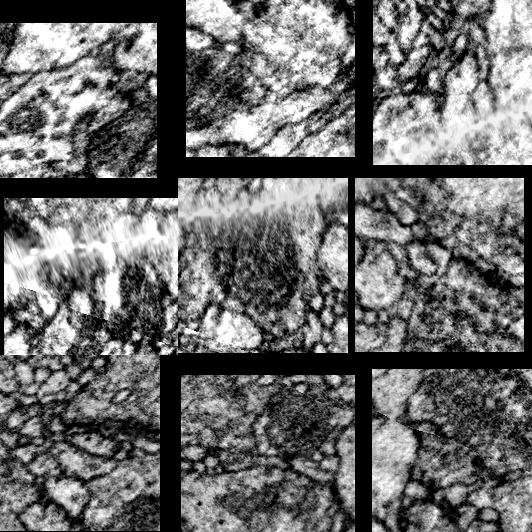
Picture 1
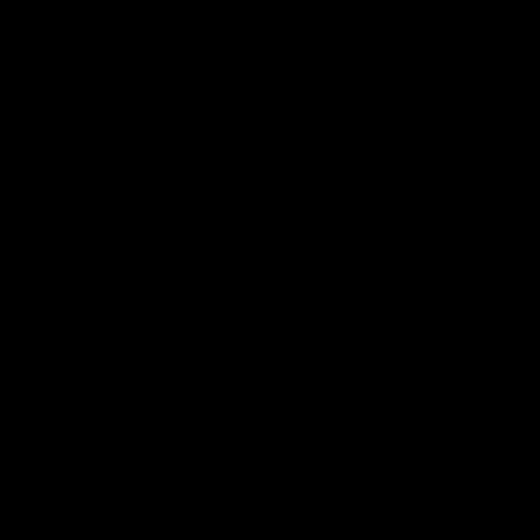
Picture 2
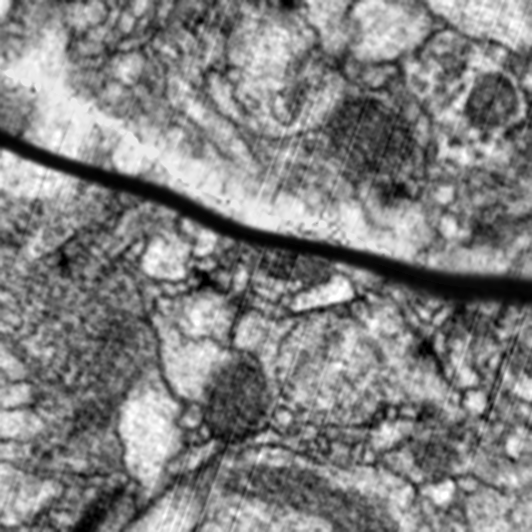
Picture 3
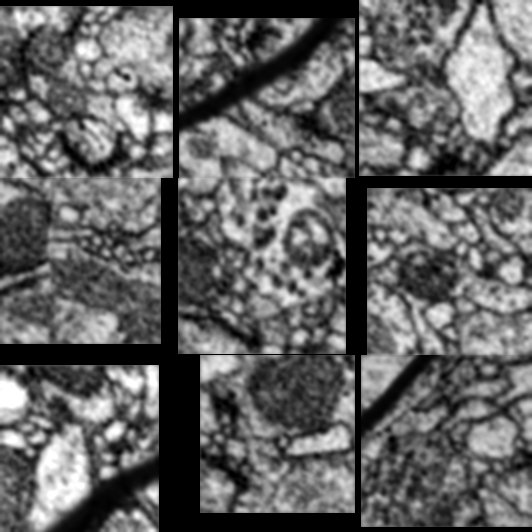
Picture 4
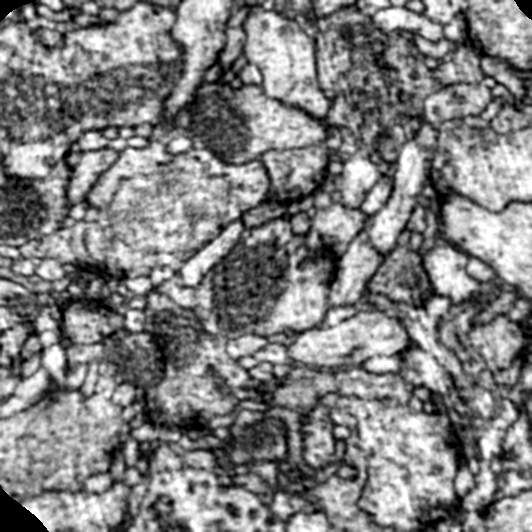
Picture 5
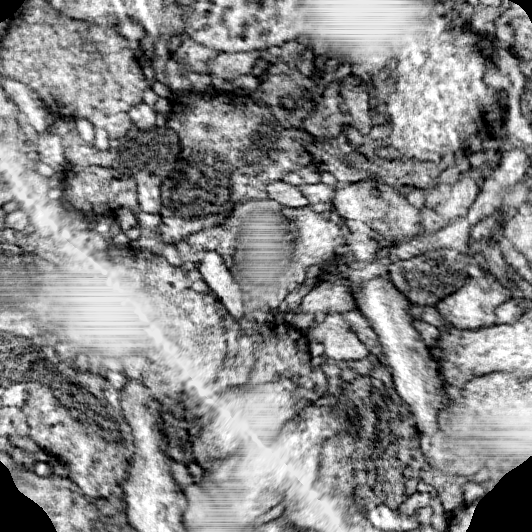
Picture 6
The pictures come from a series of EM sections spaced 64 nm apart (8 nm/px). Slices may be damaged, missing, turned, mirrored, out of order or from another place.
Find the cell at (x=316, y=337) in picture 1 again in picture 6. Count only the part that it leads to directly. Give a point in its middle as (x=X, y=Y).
(x=294, y=298)

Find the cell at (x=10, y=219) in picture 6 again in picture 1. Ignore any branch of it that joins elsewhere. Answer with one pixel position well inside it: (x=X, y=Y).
(x=32, y=427)

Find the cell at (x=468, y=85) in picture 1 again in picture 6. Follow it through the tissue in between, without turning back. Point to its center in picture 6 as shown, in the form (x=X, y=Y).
(x=470, y=309)

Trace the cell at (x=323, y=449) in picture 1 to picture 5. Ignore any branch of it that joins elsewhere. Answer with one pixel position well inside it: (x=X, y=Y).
(x=249, y=73)

